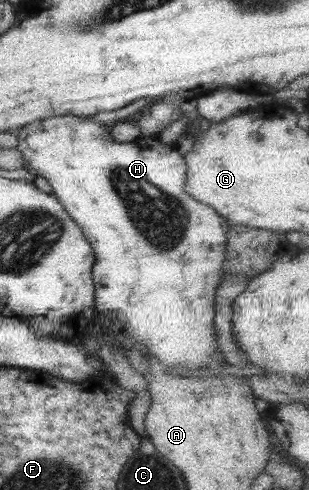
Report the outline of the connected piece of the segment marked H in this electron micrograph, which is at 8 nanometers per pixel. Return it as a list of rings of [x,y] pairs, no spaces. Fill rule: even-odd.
[[[63,114],[36,120],[27,126],[17,130],[16,138],[18,143],[16,149],[22,154],[23,167],[33,177],[44,178],[51,186],[52,196],[63,205],[65,212],[71,220],[79,226],[83,237],[91,245],[95,262],[92,264],[91,278],[94,286],[94,310],[104,316],[108,324],[108,330],[117,336],[132,336],[136,342],[142,344],[148,354],[163,366],[179,366],[185,364],[189,368],[203,369],[204,366],[214,366],[212,360],[220,353],[216,341],[216,328],[214,327],[213,300],[215,290],[222,281],[222,264],[226,257],[226,238],[229,222],[221,218],[209,205],[203,204],[192,198],[185,190],[185,162],[176,147],[162,143],[157,136],[151,136],[152,141],[148,148],[141,148],[136,140],[131,142],[115,142],[110,139],[108,126],[95,123],[90,116],[73,116]]]

